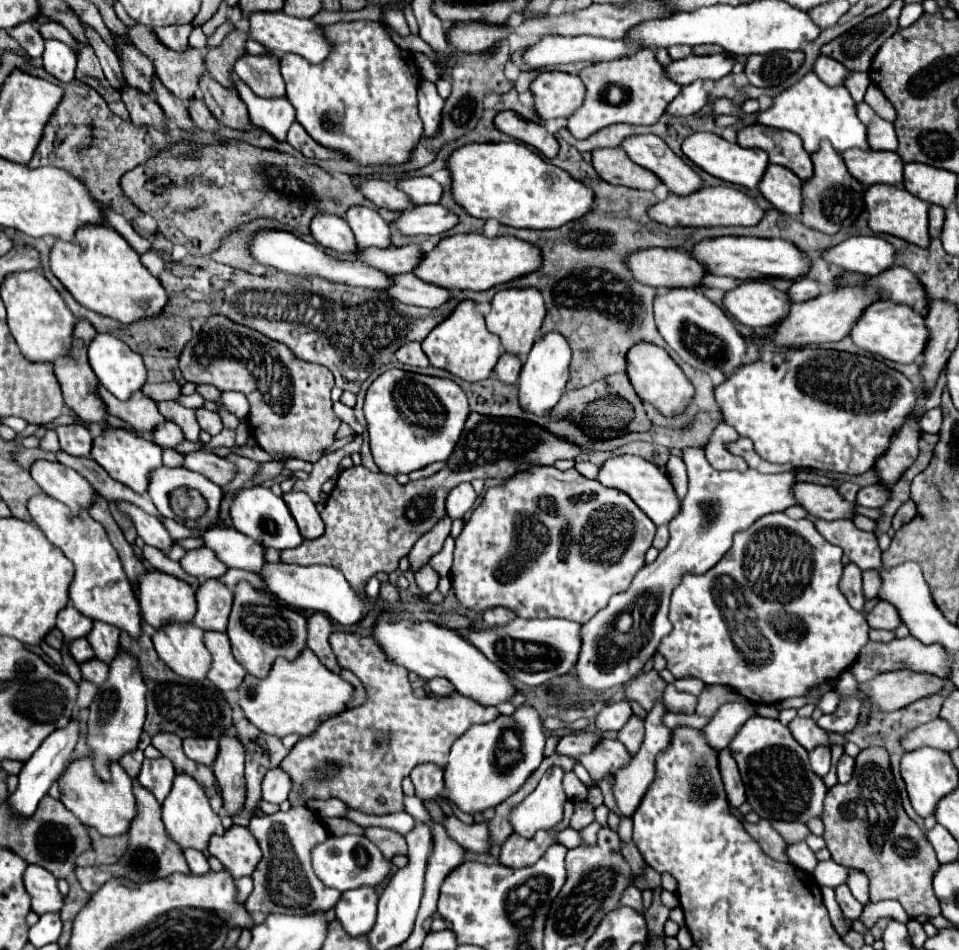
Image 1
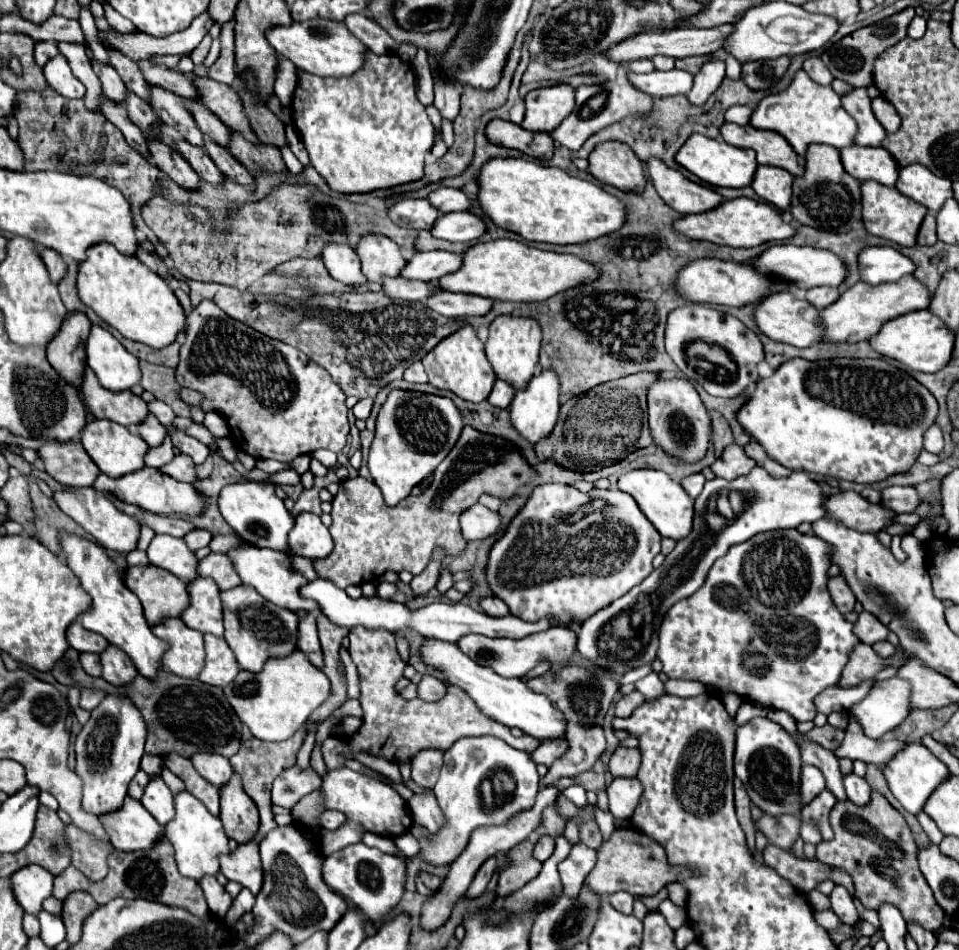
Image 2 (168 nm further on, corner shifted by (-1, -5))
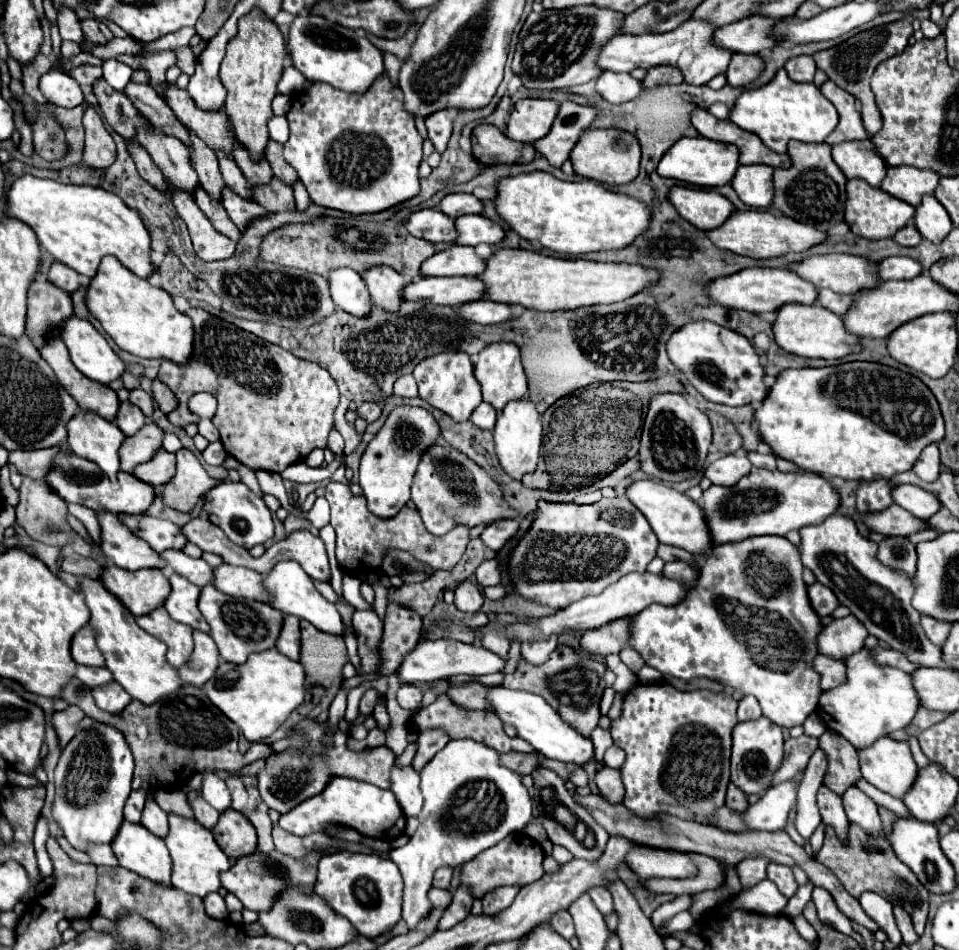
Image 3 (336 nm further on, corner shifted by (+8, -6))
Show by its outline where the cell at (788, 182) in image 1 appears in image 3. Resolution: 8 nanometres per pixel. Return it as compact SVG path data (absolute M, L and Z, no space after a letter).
M738 166L732 188L746 206L768 208L774 196L772 172L774 170L768 166Z

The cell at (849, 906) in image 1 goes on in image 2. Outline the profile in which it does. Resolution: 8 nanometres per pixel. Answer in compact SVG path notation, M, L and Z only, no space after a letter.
M835 887L829 899L831 899L831 909L839 915L839 919L845 925L853 925L859 919L857 909L853 905L853 897L849 895L849 891L845 887Z

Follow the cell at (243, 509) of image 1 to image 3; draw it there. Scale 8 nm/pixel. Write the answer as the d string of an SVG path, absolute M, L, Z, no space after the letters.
M220 482L212 490L204 494L204 512L208 514L208 520L216 524L218 528L224 530L224 534L238 546L242 548L252 548L256 544L264 544L274 536L274 522L272 514L266 508L264 500L258 498L248 490L246 484L242 482Z

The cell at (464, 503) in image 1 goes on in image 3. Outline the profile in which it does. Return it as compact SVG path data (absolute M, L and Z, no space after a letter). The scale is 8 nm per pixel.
M502 520L500 524L490 524L488 528L484 528L480 538L484 540L484 544L488 544L488 548L500 552L504 544L518 532L518 528L520 528L518 520Z

